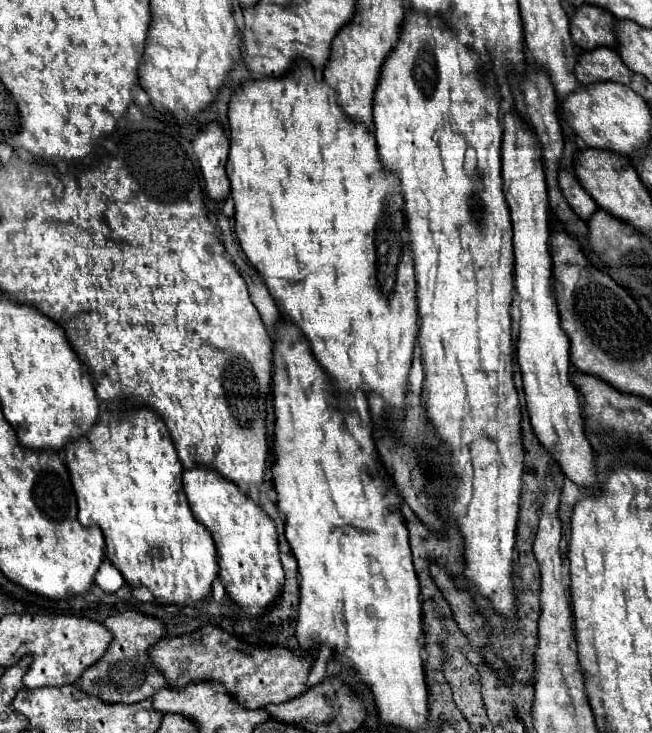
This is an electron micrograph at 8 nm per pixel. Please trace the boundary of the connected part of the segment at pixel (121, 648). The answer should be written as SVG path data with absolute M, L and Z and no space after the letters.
M126 611L108 617L104 621L104 627L112 633L110 647L106 649L102 659L98 659L82 673L82 677L76 681L78 689L82 689L90 697L98 697L104 703L124 703L124 705L144 701L154 691L164 689L166 687L164 675L154 665L150 665L150 657L146 655L146 649L164 635L162 623L154 617L146 617L136 611Z

